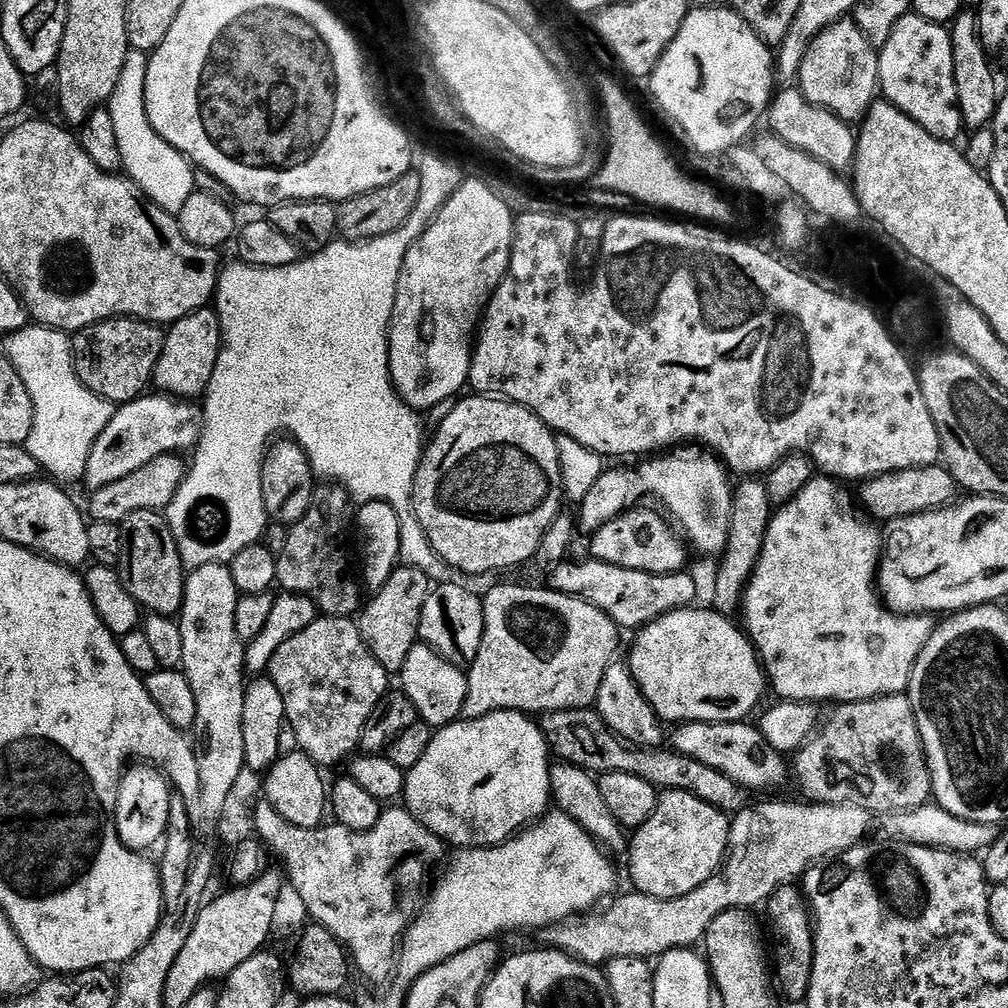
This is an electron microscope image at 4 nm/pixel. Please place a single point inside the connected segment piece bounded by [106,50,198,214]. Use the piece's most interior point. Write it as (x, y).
(165, 175)

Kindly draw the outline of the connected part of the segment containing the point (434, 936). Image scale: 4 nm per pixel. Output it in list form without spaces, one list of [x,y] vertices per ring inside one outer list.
[[[559,810],[549,811],[540,817],[531,826],[523,829],[519,834],[507,840],[505,844],[500,844],[496,848],[462,848],[455,853],[457,856],[452,861],[447,861],[448,869],[440,876],[440,881],[436,884],[436,889],[431,889],[426,903],[421,907],[417,917],[409,926],[404,934],[404,939],[398,949],[398,963],[394,969],[395,975],[400,976],[400,980],[405,986],[411,986],[416,983],[420,977],[428,973],[431,968],[437,968],[441,962],[448,960],[451,956],[458,955],[462,950],[466,950],[482,942],[499,937],[499,932],[512,932],[515,928],[548,928],[551,924],[556,924],[559,920],[568,920],[571,916],[576,916],[579,912],[588,912],[595,906],[599,900],[604,900],[616,888],[616,872],[612,869],[612,864],[607,860],[605,849],[597,841],[592,839],[591,834],[579,824],[574,822],[566,813]]]

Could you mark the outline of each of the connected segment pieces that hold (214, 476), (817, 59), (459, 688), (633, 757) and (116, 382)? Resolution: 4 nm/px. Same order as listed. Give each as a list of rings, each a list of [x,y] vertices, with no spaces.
[[[381,236],[380,244],[375,244],[373,240],[364,243],[333,242],[327,248],[321,248],[319,252],[309,255],[309,260],[301,258],[290,266],[270,268],[270,278],[264,278],[264,286],[222,286],[222,296],[214,297],[214,311],[220,323],[222,347],[216,369],[202,397],[204,416],[202,412],[202,435],[194,449],[196,461],[190,464],[175,498],[166,509],[166,519],[174,538],[180,544],[180,557],[185,569],[201,568],[207,564],[231,565],[232,560],[242,554],[242,550],[265,539],[270,517],[262,498],[262,466],[266,449],[281,434],[287,434],[303,446],[313,469],[319,475],[321,472],[322,475],[329,476],[332,479],[329,481],[343,486],[349,497],[356,499],[357,496],[360,502],[385,500],[386,503],[412,498],[414,478],[422,455],[420,420],[416,417],[419,415],[396,395],[392,371],[388,365],[388,329],[392,326],[396,291],[404,269],[400,252],[405,252],[400,240],[392,240],[392,244],[388,244],[388,240],[383,240]]]
[[[855,19],[835,20],[812,40],[800,63],[798,87],[810,102],[849,122],[859,122],[878,96],[880,58]]]
[[[417,642],[410,650],[404,669],[398,674],[402,690],[414,702],[420,720],[433,730],[454,724],[464,714],[464,703],[468,693],[468,678],[465,669],[459,664],[450,663],[445,656],[439,656],[429,644]]]
[[[571,708],[546,712],[538,720],[540,730],[549,749],[556,752],[561,761],[573,764],[593,774],[605,772],[621,772],[634,774],[646,782],[650,782],[658,790],[671,790],[674,792],[694,792],[702,802],[710,802],[716,808],[721,808],[729,814],[735,813],[742,804],[742,790],[734,790],[736,781],[723,776],[718,770],[706,766],[680,752],[656,752],[660,750],[637,750],[629,746],[615,732],[611,732],[599,712],[592,708]]]
[[[131,318],[104,320],[100,324],[82,328],[71,337],[78,378],[91,392],[103,400],[109,400],[114,406],[138,400],[153,383],[165,335],[163,327]]]

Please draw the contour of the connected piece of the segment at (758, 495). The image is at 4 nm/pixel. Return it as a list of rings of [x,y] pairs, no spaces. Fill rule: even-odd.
[[[744,478],[735,485],[732,497],[732,517],[728,545],[719,557],[720,569],[716,572],[715,607],[725,614],[741,607],[744,593],[756,570],[756,564],[764,553],[764,539],[768,533],[768,523],[774,515],[774,505],[768,496],[767,483],[756,478]]]

